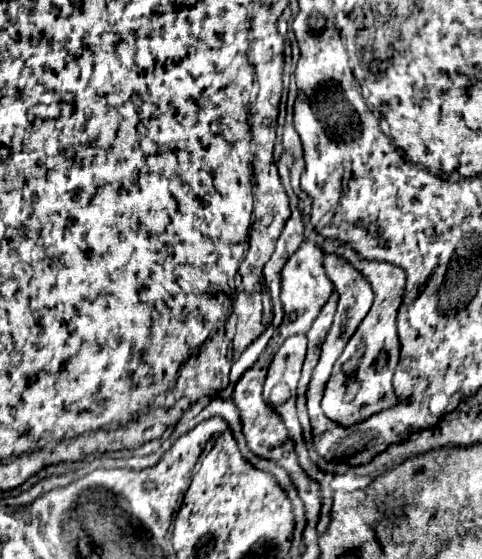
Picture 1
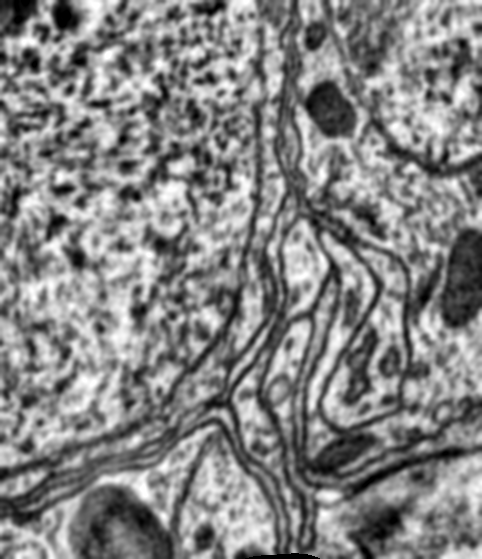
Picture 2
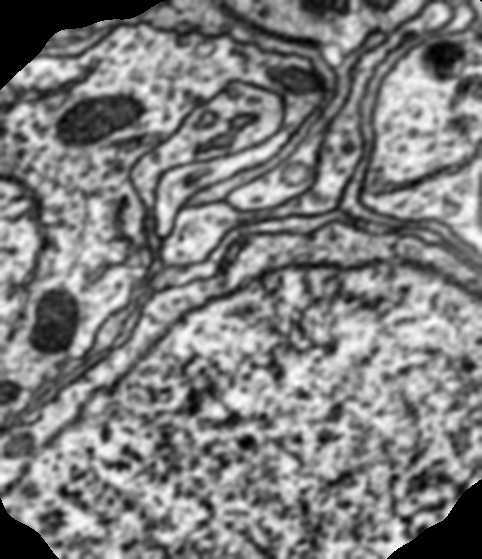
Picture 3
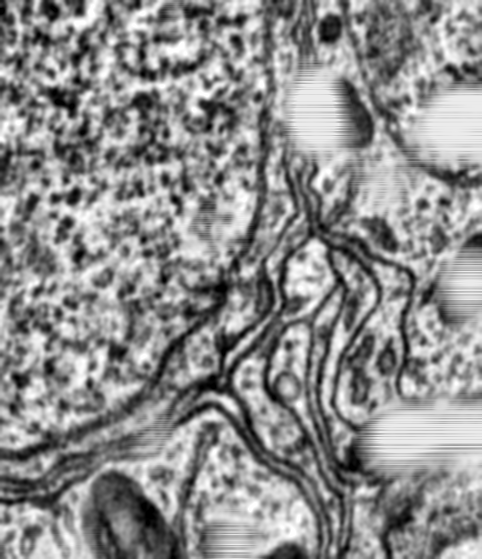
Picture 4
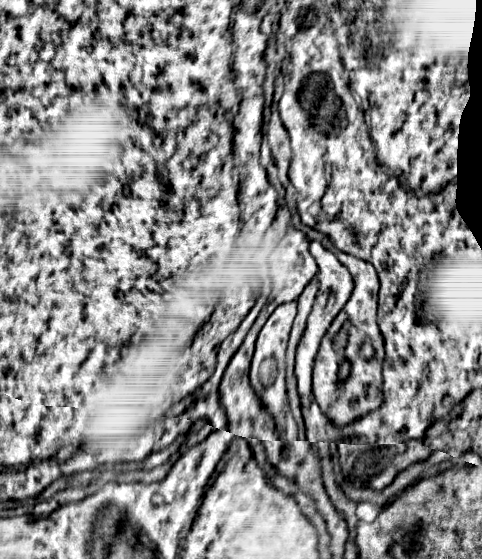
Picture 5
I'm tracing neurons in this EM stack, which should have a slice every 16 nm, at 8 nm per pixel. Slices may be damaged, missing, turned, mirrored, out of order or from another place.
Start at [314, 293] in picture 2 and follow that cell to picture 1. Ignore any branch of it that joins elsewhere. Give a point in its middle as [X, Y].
[304, 291]

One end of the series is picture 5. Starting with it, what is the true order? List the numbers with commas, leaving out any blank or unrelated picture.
5, 3, 2, 1, 4

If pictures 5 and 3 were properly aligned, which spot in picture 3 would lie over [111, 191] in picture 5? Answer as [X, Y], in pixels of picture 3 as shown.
[248, 428]

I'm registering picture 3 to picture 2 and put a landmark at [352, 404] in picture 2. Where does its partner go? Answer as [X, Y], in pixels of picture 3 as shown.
[256, 111]

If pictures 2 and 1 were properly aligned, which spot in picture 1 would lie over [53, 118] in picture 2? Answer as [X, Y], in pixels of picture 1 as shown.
[67, 107]

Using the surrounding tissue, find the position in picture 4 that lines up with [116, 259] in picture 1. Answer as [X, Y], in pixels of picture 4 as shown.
[106, 261]

